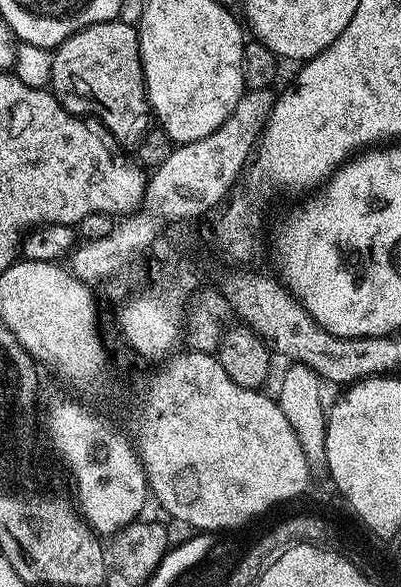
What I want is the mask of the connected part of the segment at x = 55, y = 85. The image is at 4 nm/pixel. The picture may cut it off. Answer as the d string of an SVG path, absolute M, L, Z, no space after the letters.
M118 18L71 34L71 38L57 45L53 52L51 91L75 116L88 117L90 108L122 149L136 149L151 127L138 29Z

